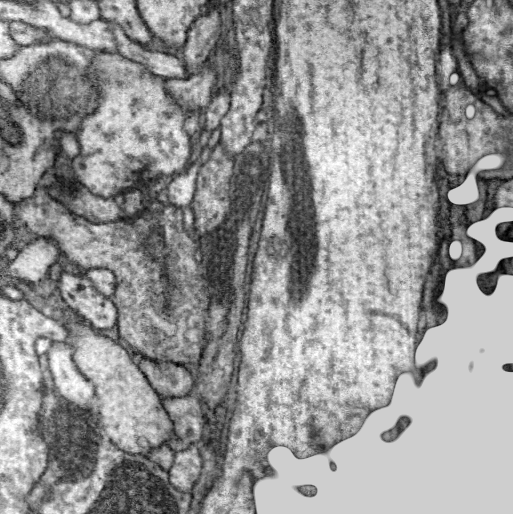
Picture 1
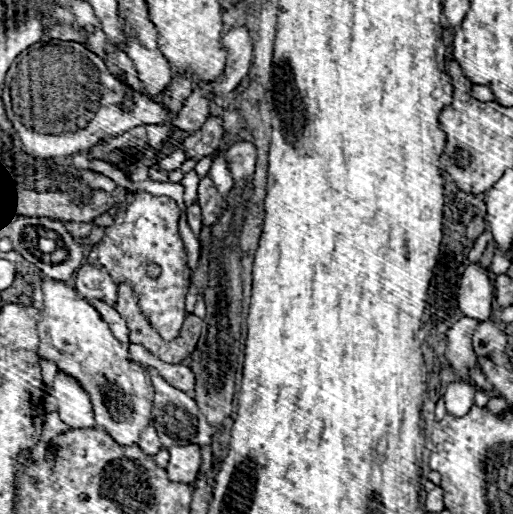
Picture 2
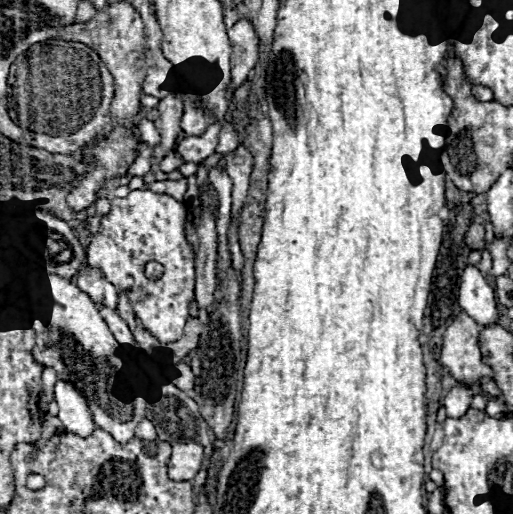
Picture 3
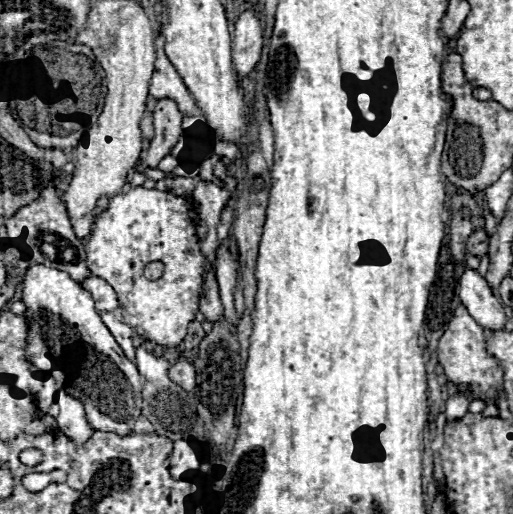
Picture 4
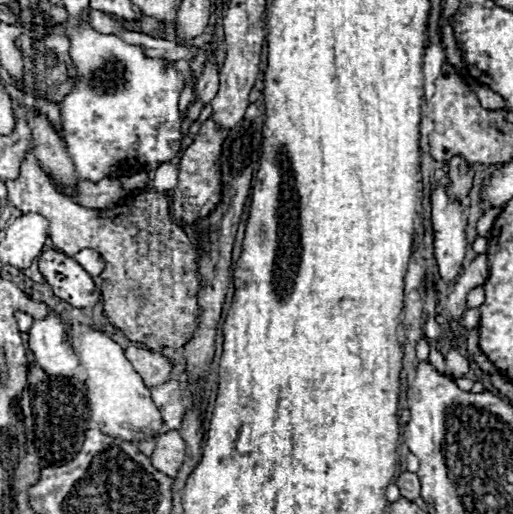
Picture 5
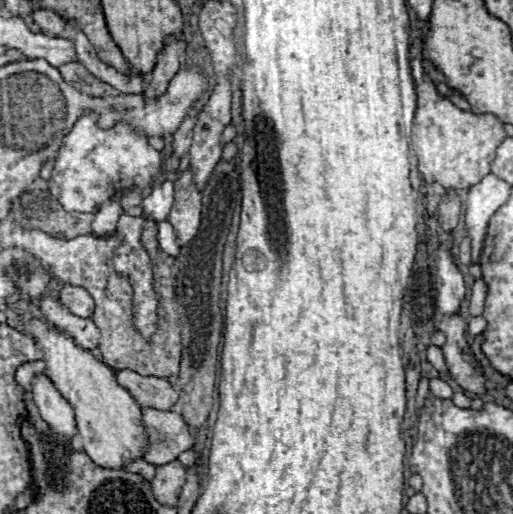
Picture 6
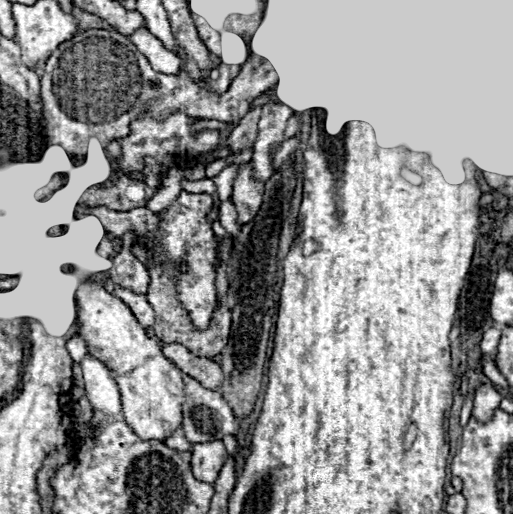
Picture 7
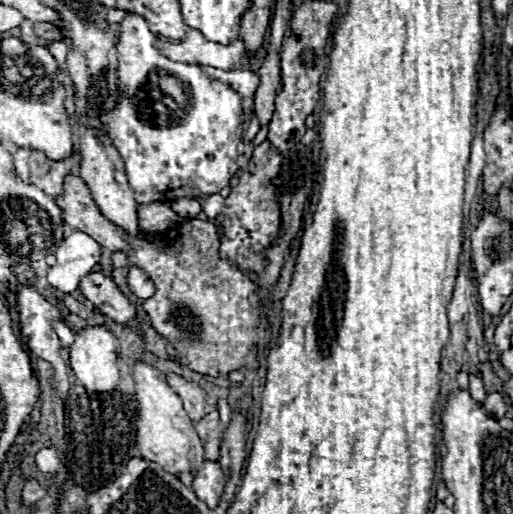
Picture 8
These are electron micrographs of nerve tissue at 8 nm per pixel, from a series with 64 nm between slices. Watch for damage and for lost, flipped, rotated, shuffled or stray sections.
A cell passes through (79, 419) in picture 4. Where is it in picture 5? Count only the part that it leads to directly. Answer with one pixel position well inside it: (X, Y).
(47, 338)

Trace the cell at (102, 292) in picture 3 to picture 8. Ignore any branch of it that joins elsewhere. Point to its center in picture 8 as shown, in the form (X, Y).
(139, 283)

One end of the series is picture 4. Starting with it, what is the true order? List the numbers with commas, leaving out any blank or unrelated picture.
4, 3, 2, 7, 6, 1, 5, 8

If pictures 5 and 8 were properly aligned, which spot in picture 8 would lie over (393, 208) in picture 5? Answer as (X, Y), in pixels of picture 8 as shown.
(442, 244)

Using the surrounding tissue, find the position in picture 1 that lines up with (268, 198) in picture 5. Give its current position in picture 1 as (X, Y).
(282, 213)

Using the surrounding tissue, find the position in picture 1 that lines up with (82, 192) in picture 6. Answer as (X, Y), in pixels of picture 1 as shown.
(108, 173)

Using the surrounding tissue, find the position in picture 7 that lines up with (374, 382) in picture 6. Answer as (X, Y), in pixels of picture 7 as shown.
(421, 379)

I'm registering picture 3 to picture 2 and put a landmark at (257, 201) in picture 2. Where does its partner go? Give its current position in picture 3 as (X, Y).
(257, 201)

